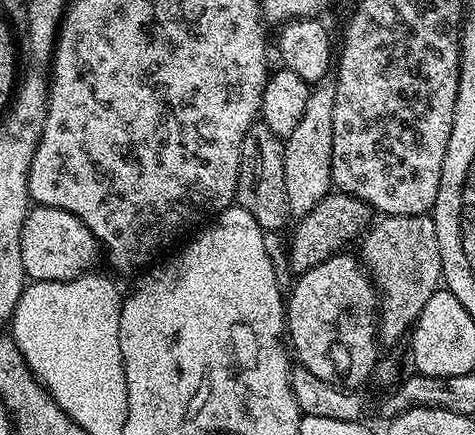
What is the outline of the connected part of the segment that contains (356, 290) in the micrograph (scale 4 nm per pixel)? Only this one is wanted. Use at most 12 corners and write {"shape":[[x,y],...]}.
{"shape":[[348,253],[296,278],[298,362],[355,389],[381,358],[381,295]]}

